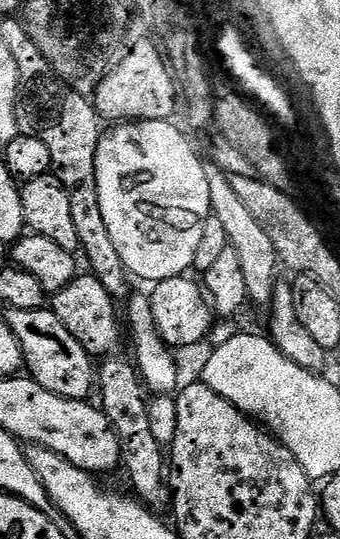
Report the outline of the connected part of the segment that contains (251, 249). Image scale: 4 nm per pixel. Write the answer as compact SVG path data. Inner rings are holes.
M212 163L206 168L206 183L210 183L212 216L222 222L222 228L226 230L228 236L229 246L236 252L238 260L240 260L242 279L246 281L248 301L251 304L267 306L271 302L272 292L278 284L278 278L276 278L278 258L274 243L270 243L270 235L266 235L262 223L258 223L258 219L254 219L254 215L250 215L250 211L246 211L246 203L242 203L242 199L238 199L238 191L234 191L231 176Z

